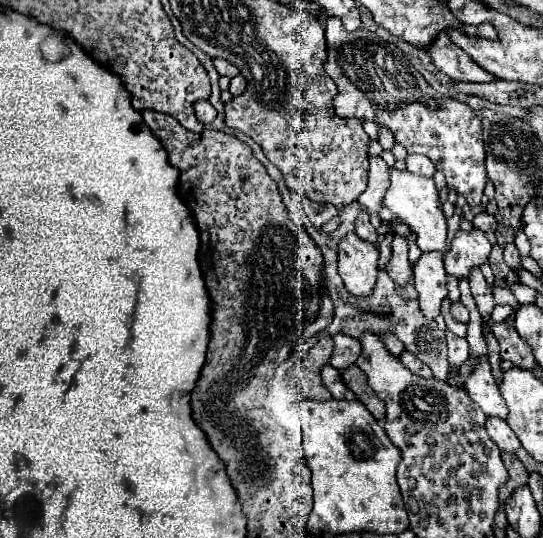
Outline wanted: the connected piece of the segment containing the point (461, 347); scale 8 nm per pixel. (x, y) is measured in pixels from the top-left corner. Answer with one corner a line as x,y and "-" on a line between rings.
446,331
446,341
448,341
448,361
454,367
460,367
468,359
468,341
462,337
456,337
454,333

